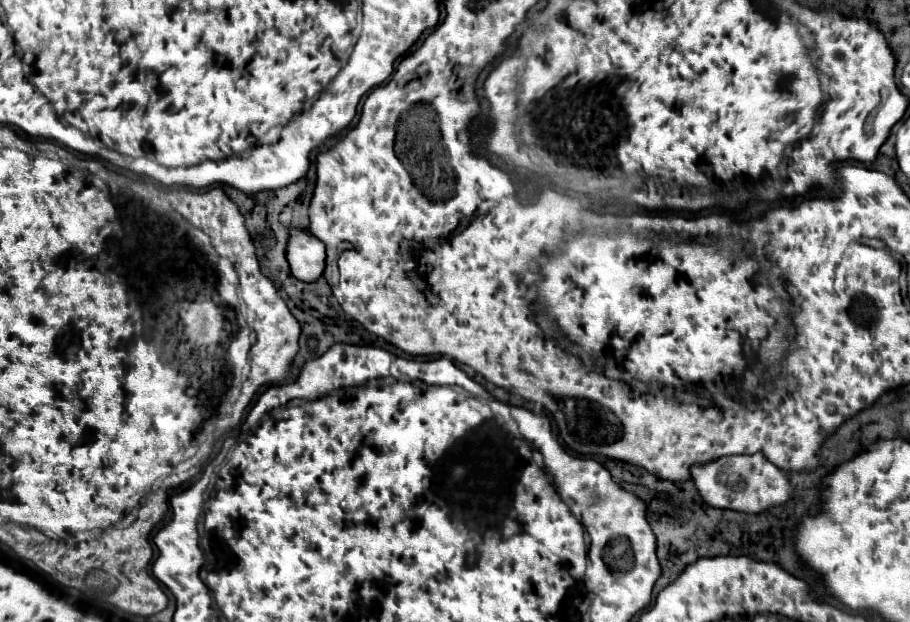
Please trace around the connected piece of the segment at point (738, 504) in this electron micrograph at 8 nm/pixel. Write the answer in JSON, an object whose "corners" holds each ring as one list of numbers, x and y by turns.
{"corners":[[762,454,754,456,726,456,716,462,692,468,692,480,700,496,716,508,730,508,746,514,760,514,774,506,784,506,794,498,794,486,788,476,772,466]]}

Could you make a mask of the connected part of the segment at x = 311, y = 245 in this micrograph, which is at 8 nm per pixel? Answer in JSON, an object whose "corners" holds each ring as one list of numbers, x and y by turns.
{"corners":[[306,228,290,230,286,256,288,256,294,278,298,278,302,282,314,282,324,272,326,246]]}

